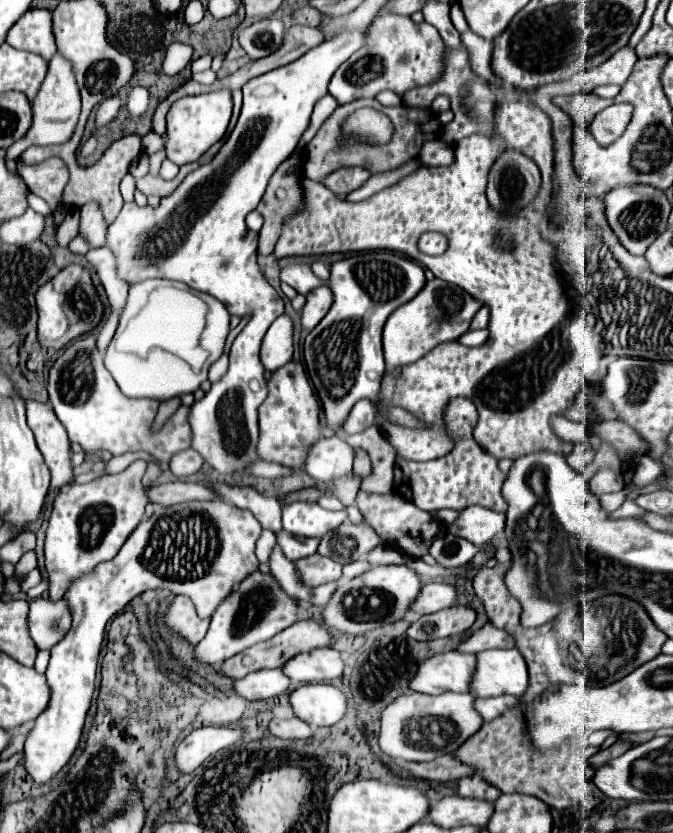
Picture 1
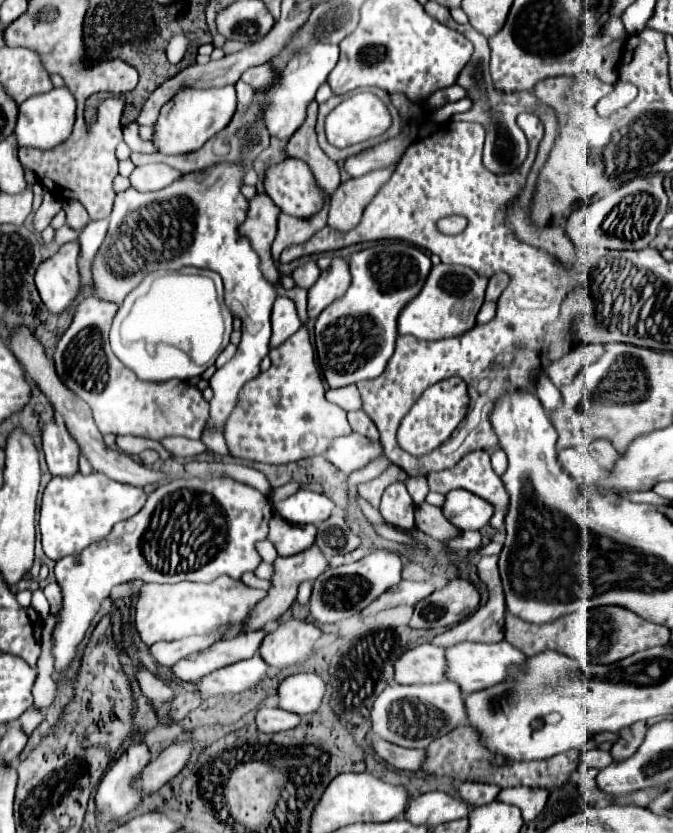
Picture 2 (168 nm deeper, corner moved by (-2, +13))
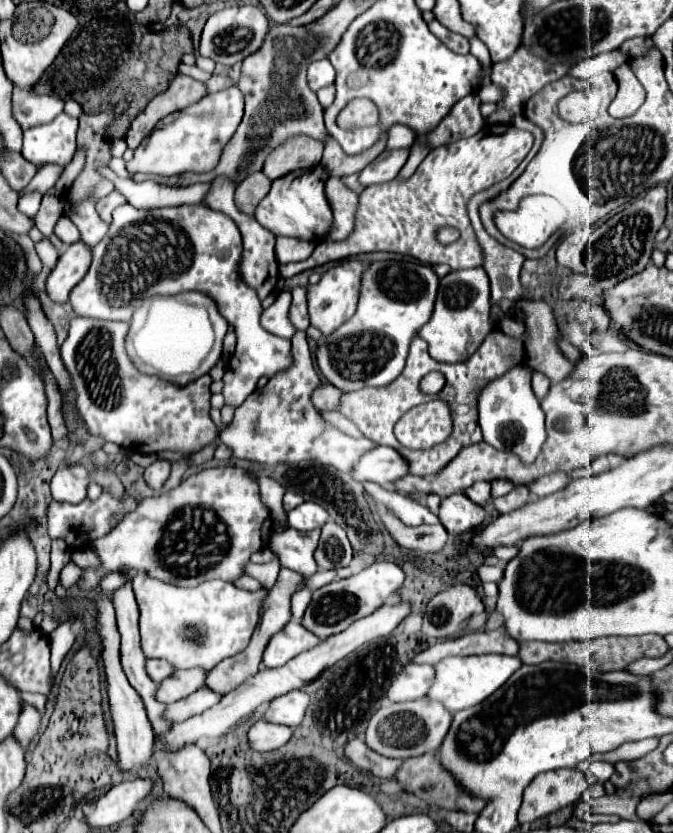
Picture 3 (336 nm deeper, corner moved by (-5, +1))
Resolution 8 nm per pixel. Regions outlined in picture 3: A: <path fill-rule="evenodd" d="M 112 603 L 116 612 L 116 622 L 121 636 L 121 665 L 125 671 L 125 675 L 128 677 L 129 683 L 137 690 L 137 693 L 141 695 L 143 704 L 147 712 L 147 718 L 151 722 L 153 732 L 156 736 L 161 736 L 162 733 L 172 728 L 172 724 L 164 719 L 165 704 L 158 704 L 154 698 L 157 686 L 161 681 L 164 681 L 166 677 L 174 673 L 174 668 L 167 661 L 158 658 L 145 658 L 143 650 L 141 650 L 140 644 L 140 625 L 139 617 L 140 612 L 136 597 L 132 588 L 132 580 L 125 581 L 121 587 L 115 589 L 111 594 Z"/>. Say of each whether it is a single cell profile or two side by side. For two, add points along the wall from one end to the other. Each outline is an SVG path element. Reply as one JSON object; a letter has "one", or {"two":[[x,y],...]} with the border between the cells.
{"A":{"two":[[146,658],[144,670],[157,684]]}}

